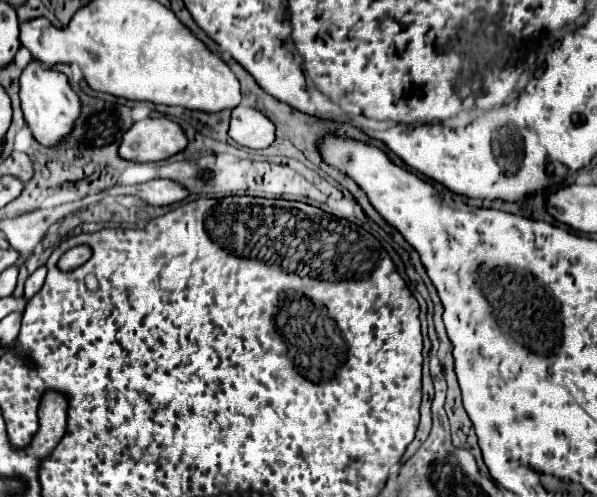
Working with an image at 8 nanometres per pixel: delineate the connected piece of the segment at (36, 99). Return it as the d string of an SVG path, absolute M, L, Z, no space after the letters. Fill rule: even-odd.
M32 60L20 78L20 100L24 110L24 120L32 136L48 148L58 148L74 130L74 124L80 116L82 104L80 96L72 90L66 74L54 74L52 70L42 70L36 60Z

